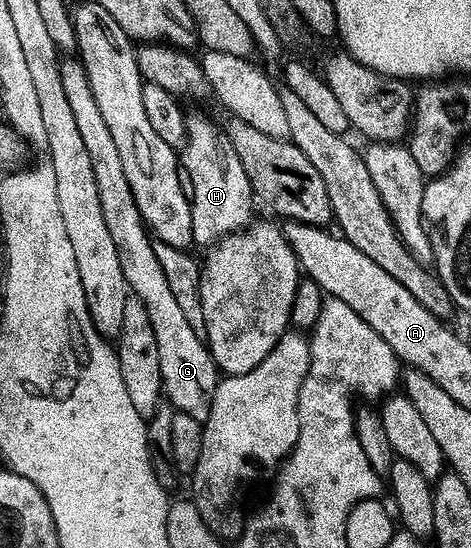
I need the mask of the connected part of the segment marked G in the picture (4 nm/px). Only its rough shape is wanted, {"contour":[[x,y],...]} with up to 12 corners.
{"contour":[[60,62],[105,225],[145,305],[166,402],[205,420],[221,372],[165,281],[89,77]]}

